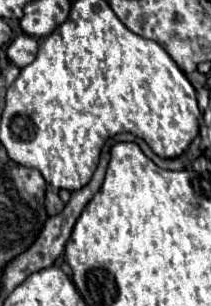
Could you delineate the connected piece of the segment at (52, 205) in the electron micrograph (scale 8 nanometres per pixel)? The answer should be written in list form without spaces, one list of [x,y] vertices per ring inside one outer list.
[[[48,190],[46,192],[46,210],[48,210],[48,214],[54,216],[54,214],[62,212],[62,208],[64,208],[64,202],[58,198],[58,194],[52,192],[52,190]]]

